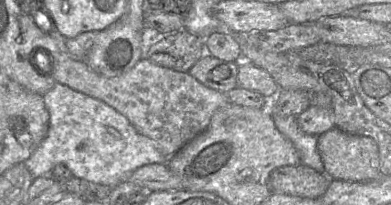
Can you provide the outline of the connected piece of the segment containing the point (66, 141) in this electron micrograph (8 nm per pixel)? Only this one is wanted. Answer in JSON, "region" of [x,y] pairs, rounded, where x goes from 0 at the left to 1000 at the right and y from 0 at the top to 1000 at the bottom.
{"region":[[[143,405],[115,454],[110,488],[125,551],[123,644],[79,761],[59,790],[87,873],[128,854],[146,800],[164,800],[182,834],[182,859],[289,917],[322,883],[348,824],[381,800],[425,795],[430,780],[384,673],[355,649],[317,561],[258,488],[156,405]]]}

